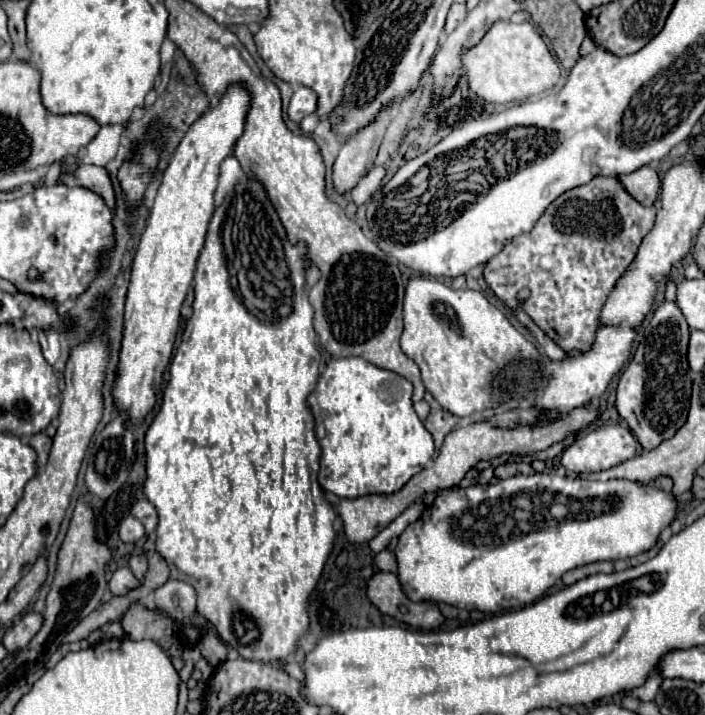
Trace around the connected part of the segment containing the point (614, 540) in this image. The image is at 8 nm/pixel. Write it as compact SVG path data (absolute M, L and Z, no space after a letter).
M535 473L535 475L515 475L515 477L509 477L505 481L491 483L487 487L473 485L467 489L459 487L459 491L443 489L443 491L439 491L435 503L429 507L429 523L427 523L427 515L421 515L399 537L399 545L395 549L395 555L397 555L397 563L399 563L401 587L411 601L437 601L437 603L441 601L441 603L449 603L449 605L455 605L455 607L467 609L467 611L479 609L483 613L501 613L501 609L509 611L509 609L525 607L525 605L531 605L535 599L539 599L547 589L551 589L555 585L555 581L561 579L563 573L567 573L575 567L595 563L595 561L629 559L629 557L635 557L643 551L649 551L659 541L661 531L673 523L673 519L677 517L677 511L679 511L679 503L677 503L673 493L661 491L653 485L627 481L627 479L589 481L589 479L567 479L567 477L559 477L557 473Z

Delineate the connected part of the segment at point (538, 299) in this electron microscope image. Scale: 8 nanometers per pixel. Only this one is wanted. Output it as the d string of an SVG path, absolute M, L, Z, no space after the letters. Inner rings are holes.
M595 177L589 183L559 195L545 209L545 213L539 217L539 221L529 233L519 235L517 239L511 239L505 245L505 249L485 265L485 281L505 305L509 305L511 309L521 305L525 313L565 353L589 351L595 339L595 331L599 327L601 307L609 291L617 283L617 279L623 275L625 267L633 261L637 247L641 245L641 239L653 229L655 215L657 215L657 209L645 207L639 201L635 201L625 191L619 177ZM525 287L529 289L529 299L519 303L517 293Z

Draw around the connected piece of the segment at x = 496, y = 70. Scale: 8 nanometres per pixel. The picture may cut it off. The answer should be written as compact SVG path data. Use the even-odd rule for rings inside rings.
M497 21L485 33L481 43L463 55L463 67L467 71L471 91L491 103L511 103L539 95L551 89L561 75L557 61L535 27L531 23L515 25L511 21Z

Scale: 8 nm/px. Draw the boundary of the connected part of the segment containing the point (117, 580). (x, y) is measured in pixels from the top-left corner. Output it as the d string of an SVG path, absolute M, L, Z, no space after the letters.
M129 567L117 569L109 581L109 589L113 595L127 595L131 589L137 589L139 585L141 581L129 571Z

